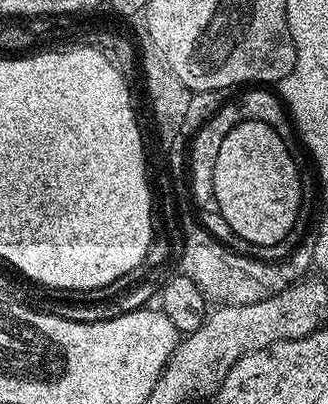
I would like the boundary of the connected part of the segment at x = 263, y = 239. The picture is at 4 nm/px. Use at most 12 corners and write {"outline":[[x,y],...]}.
{"outline":[[265,122],[230,128],[212,195],[244,242],[276,246],[304,202]]}

